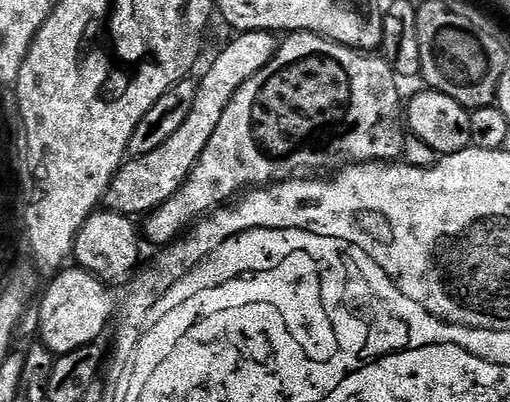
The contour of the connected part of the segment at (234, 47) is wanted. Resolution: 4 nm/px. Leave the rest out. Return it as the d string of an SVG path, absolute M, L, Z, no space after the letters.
M271 30L237 33L233 38L236 39L221 48L220 55L209 64L208 71L198 78L196 95L182 126L154 151L129 157L110 180L102 201L107 209L129 216L147 216L182 188L194 164L198 164L198 156L202 156L206 144L210 144L210 136L214 136L214 128L218 128L218 120L222 120L222 112L226 112L226 104L234 92L242 88L254 72L266 68L276 54L278 38Z

